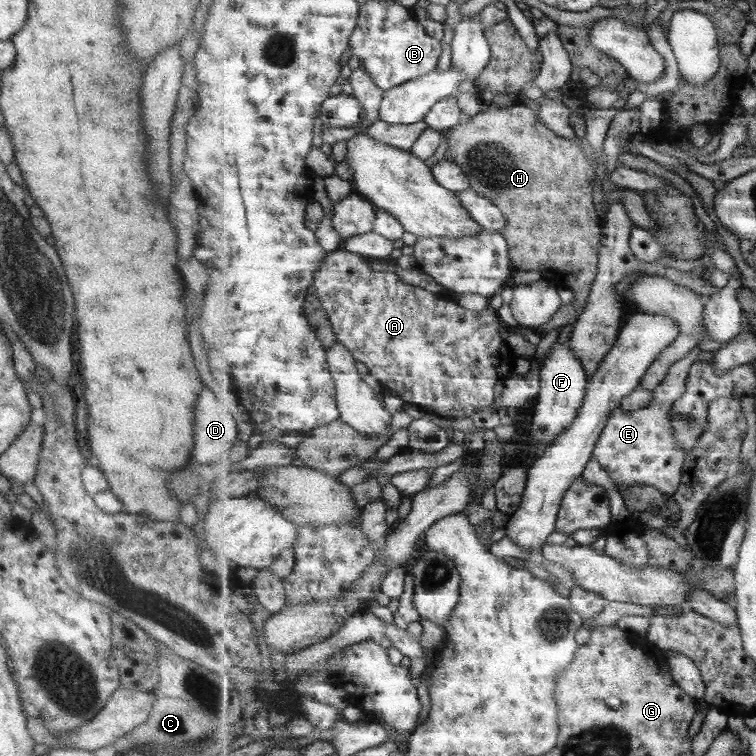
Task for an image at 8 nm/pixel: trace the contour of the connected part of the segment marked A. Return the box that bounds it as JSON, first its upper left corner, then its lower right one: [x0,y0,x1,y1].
[314,248,518,418]

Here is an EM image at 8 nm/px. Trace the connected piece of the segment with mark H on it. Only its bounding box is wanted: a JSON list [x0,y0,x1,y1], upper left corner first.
[445,103,602,336]

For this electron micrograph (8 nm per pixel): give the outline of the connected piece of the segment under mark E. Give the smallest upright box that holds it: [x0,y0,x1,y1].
[592,346,704,495]

